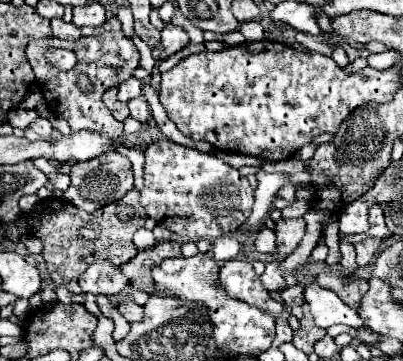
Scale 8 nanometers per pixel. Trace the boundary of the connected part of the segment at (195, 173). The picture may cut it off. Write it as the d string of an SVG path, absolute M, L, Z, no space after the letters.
M172 140L150 144L144 150L144 158L140 204L146 208L146 216L156 220L156 224L192 242L200 238L214 242L224 234L236 232L240 224L248 220L254 200L252 188L248 180L224 160Z

